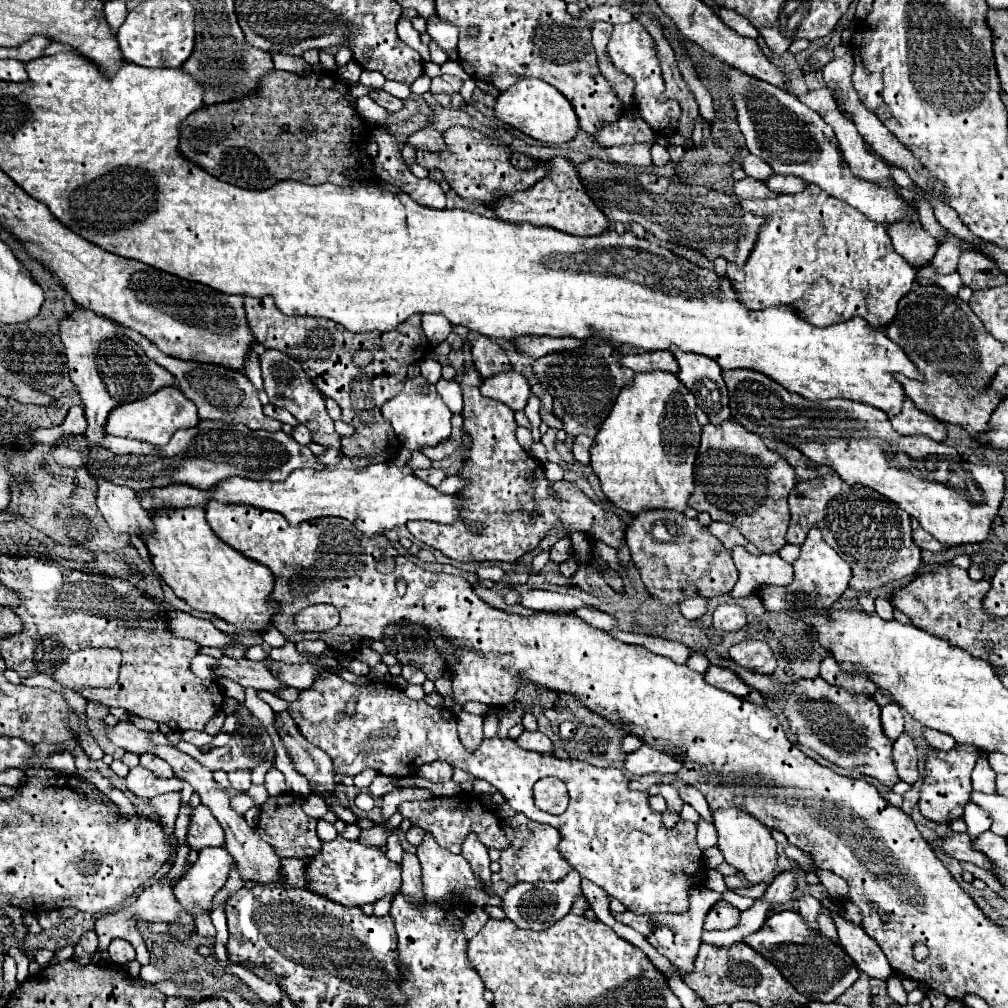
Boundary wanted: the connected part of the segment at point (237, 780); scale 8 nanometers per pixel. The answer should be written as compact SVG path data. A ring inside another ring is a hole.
M234 771L228 775L232 787L250 787L250 773L248 771Z

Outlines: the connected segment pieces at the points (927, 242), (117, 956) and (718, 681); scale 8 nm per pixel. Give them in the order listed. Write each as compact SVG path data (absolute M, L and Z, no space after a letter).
M912 223L890 225L888 233L892 237L894 251L898 255L902 255L914 269L926 267L938 249L936 239L930 237L928 233L924 233L916 223L914 223L914 227L912 227Z
M114 939L108 947L108 953L110 953L110 959L118 965L126 965L128 961L134 959L134 947L124 939Z
M710 665L710 669L706 671L704 675L706 683L710 683L712 687L718 687L718 689L724 689L728 693L734 693L750 703L764 703L766 697L756 691L756 689L750 689L734 671L728 671L726 667L720 667L720 665Z

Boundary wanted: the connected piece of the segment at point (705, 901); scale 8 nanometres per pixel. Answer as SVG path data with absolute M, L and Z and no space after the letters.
M696 887L696 891L692 891L692 895L688 895L688 911L684 915L650 915L650 919L656 923L656 931L652 935L648 935L648 943L662 953L664 957L668 957L676 967L680 967L682 971L692 971L692 963L694 957L698 953L698 947L702 943L702 923L706 913L712 909L712 905L716 901L720 901L722 895L716 891L710 891L706 887Z

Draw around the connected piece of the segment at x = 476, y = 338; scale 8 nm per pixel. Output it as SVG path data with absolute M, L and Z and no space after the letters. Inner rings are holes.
M468 333L468 343L472 349L472 359L474 367L480 373L482 379L488 379L490 375L498 375L500 371L510 371L510 361L508 355L488 337L480 333Z

